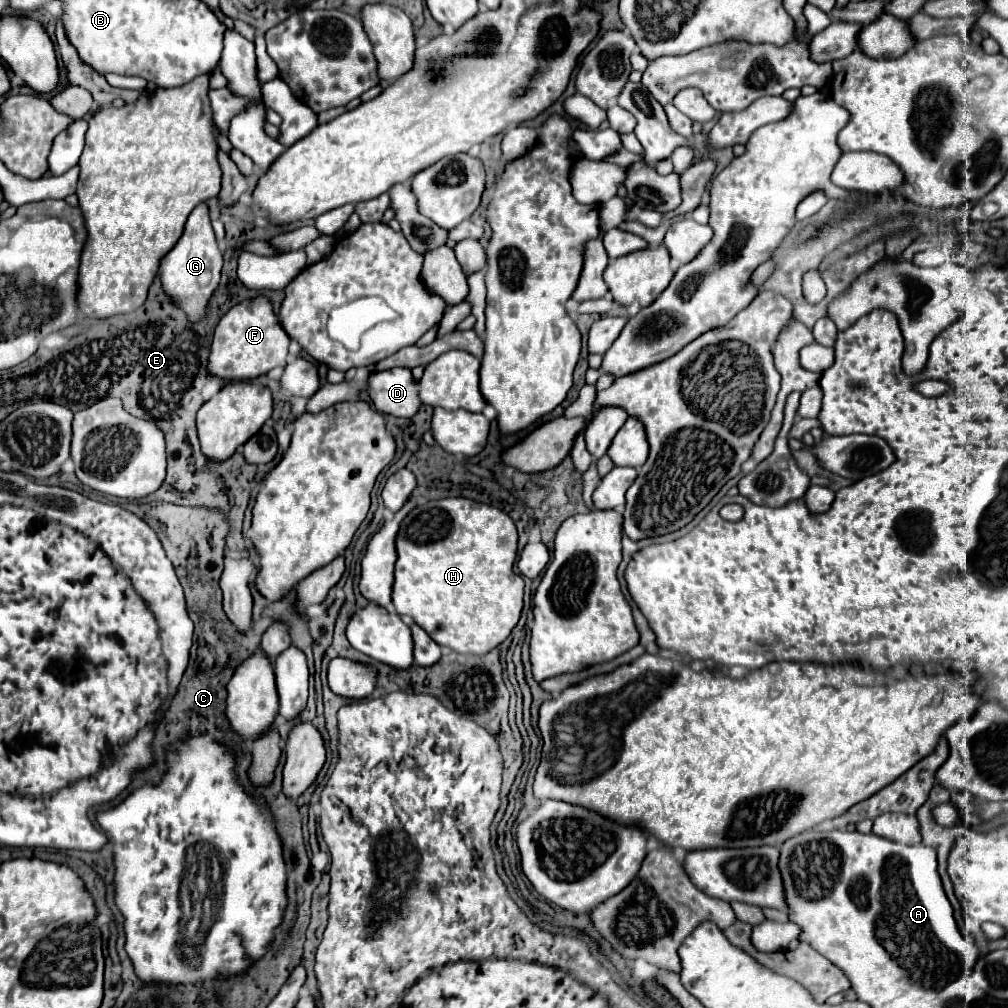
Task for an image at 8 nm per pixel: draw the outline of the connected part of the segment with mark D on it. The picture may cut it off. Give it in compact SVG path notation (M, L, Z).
M405 368L373 372L369 376L369 396L379 412L385 412L391 416L401 416L401 418L415 416L423 404L419 398L419 382L413 378L411 370L405 370Z

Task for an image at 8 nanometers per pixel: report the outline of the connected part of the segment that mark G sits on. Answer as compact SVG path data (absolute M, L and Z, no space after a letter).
M201 202L189 214L183 236L171 248L171 252L163 256L161 268L159 268L163 290L187 312L191 322L199 320L205 314L207 302L209 302L211 294L215 292L215 288L219 284L221 266L223 266L223 254L221 254L221 248L219 248L219 244L215 240L213 228L211 228L209 206L207 206L207 202Z

